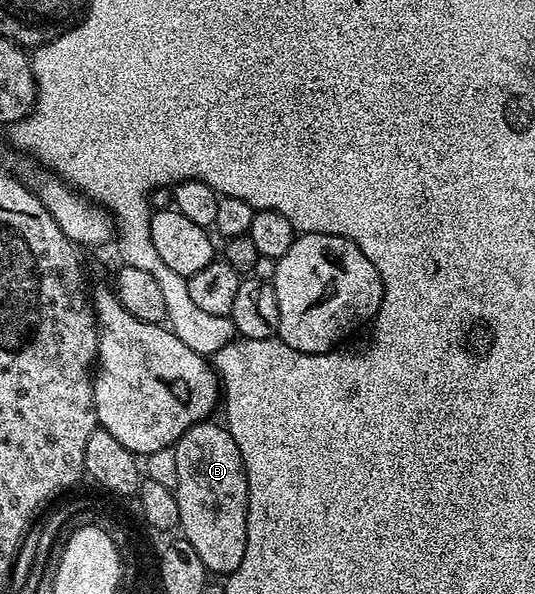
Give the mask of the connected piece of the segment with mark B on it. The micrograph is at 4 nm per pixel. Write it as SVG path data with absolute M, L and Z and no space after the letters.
M212 419L198 422L176 442L178 485L174 492L183 540L198 551L209 574L227 575L237 569L242 555L246 555L248 480L238 443L234 443L228 428L214 422Z

